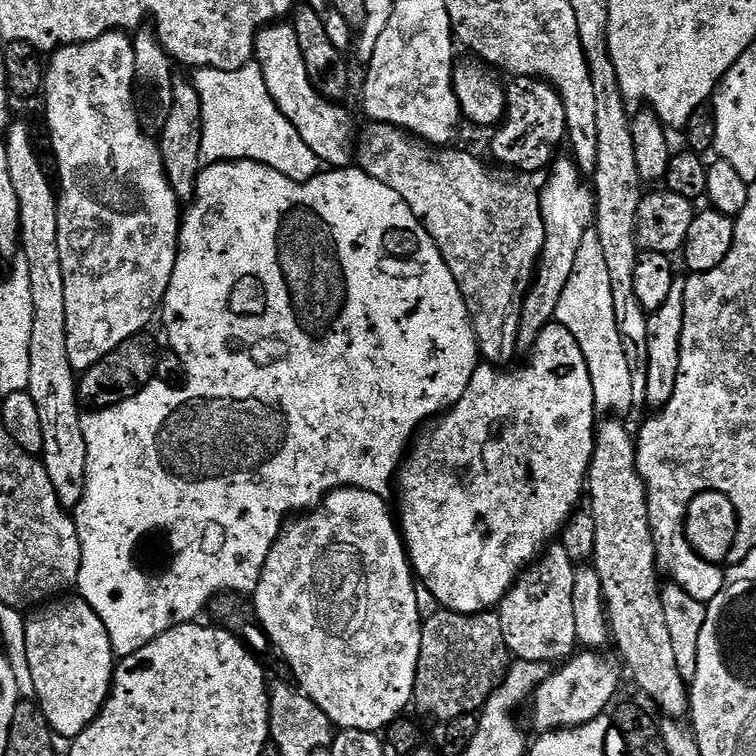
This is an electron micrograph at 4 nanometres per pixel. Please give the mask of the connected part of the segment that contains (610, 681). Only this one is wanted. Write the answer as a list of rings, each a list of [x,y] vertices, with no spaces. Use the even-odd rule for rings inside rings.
[[[596,650],[577,651],[571,659],[557,667],[560,668],[557,672],[555,669],[547,680],[538,685],[530,700],[532,724],[537,728],[537,733],[554,732],[558,728],[577,728],[609,711],[610,705],[617,699],[615,696],[620,688],[622,668],[615,659],[607,660],[600,655],[604,654]]]

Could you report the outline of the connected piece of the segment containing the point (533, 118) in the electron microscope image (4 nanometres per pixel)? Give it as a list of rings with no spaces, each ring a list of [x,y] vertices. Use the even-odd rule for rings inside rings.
[[[518,76],[515,77],[511,81],[512,85],[509,83],[506,88],[506,103],[504,106],[504,118],[500,121],[498,127],[495,129],[496,132],[492,136],[492,156],[494,159],[497,160],[500,164],[505,164],[508,168],[517,168],[520,172],[528,172],[524,174],[536,174],[532,172],[536,172],[541,168],[541,170],[547,169],[549,165],[551,165],[554,157],[557,155],[556,147],[559,144],[563,145],[566,140],[566,133],[568,127],[566,126],[566,112],[564,110],[564,103],[562,102],[562,98],[558,93],[556,93],[556,89],[552,87],[551,84],[548,83],[546,80],[537,80],[535,76]]]

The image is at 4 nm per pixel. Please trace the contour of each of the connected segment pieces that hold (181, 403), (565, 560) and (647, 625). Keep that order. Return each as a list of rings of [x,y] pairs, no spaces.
[[[223,160],[217,164],[201,167],[196,179],[196,193],[192,195],[182,216],[180,248],[176,252],[174,274],[171,275],[170,286],[167,287],[164,302],[160,307],[161,318],[166,328],[171,351],[183,358],[184,383],[186,382],[186,384],[182,386],[183,384],[161,380],[155,376],[147,386],[149,388],[168,388],[168,392],[148,392],[143,388],[137,393],[132,393],[132,396],[126,397],[121,404],[89,411],[83,417],[84,437],[86,438],[86,484],[80,504],[74,510],[78,538],[81,540],[81,570],[77,576],[75,587],[78,589],[78,596],[84,599],[93,608],[94,614],[98,614],[98,618],[102,620],[102,624],[109,634],[110,646],[115,655],[120,658],[142,650],[142,646],[146,646],[154,638],[166,634],[166,630],[177,628],[179,624],[193,623],[199,617],[196,615],[207,609],[208,602],[213,596],[218,596],[222,592],[255,593],[262,574],[262,566],[266,566],[266,558],[289,517],[317,507],[324,497],[334,489],[361,488],[367,492],[387,497],[391,488],[393,491],[394,477],[399,473],[401,463],[409,451],[414,437],[429,421],[455,406],[458,398],[462,398],[462,394],[466,394],[466,386],[470,386],[470,378],[478,363],[476,332],[472,328],[472,317],[468,314],[468,307],[464,301],[464,295],[460,292],[458,282],[454,282],[454,274],[450,274],[438,246],[430,238],[427,230],[421,226],[420,220],[414,218],[410,206],[406,206],[406,202],[402,202],[399,194],[390,190],[390,186],[382,186],[382,182],[378,182],[378,178],[370,178],[370,174],[366,174],[358,166],[324,170],[306,181],[286,178],[286,174],[265,164],[259,164],[256,160]]]
[[[549,543],[539,559],[516,577],[516,583],[500,601],[498,613],[502,622],[503,637],[509,652],[516,660],[529,660],[551,665],[552,660],[567,661],[577,651],[578,645],[574,630],[574,574],[576,569],[577,565],[573,564],[570,554],[566,554],[563,544]]]
[[[604,418],[597,423],[596,426],[596,445],[594,446],[594,454],[592,461],[588,467],[588,478],[586,481],[586,496],[592,499],[590,511],[594,518],[594,530],[596,537],[594,538],[594,567],[598,578],[602,582],[602,594],[604,595],[604,603],[608,609],[608,627],[610,629],[611,639],[616,640],[616,648],[620,651],[619,659],[622,661],[623,667],[632,671],[632,680],[645,692],[646,695],[652,696],[653,700],[664,711],[663,715],[668,718],[684,718],[690,712],[690,688],[682,678],[682,674],[678,674],[678,664],[674,662],[674,646],[670,643],[670,630],[666,630],[666,614],[662,610],[662,602],[660,601],[661,585],[656,584],[656,572],[658,573],[658,565],[656,563],[656,543],[652,541],[652,527],[648,521],[648,490],[644,480],[638,474],[638,466],[636,465],[636,441],[633,433],[628,433],[628,428],[623,424],[620,418]]]

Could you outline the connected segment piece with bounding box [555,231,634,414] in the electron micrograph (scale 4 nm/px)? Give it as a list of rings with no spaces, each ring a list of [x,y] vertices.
[[[595,231],[587,232],[582,238],[582,246],[578,246],[578,256],[570,280],[566,282],[566,288],[558,298],[555,323],[566,326],[566,330],[574,334],[574,342],[578,342],[582,350],[582,358],[586,358],[586,366],[590,370],[590,378],[594,386],[597,413],[624,414],[620,412],[633,411],[630,370],[626,362],[626,354],[622,350],[622,338],[618,334],[618,322],[614,314],[614,290],[610,286],[610,270],[606,266],[606,258],[602,254],[602,246],[596,238]]]

